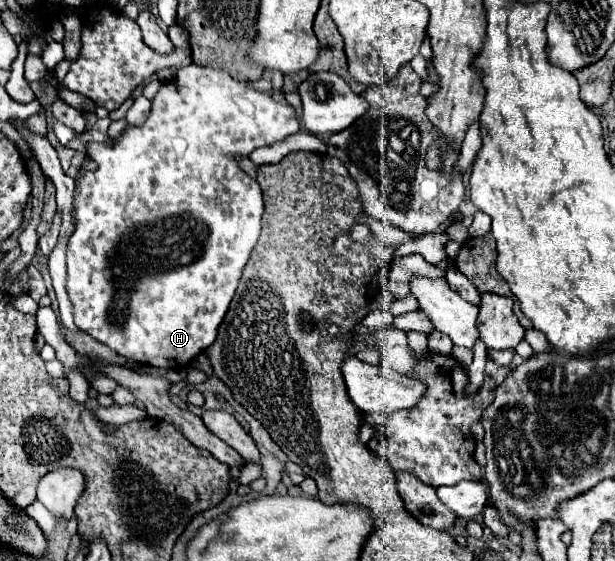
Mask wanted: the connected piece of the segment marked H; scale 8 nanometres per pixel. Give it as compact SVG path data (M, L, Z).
M182 67L178 69L176 77L170 83L162 83L158 93L152 99L150 115L142 127L130 127L124 137L108 147L108 145L98 145L90 143L88 145L88 155L98 163L96 171L90 171L82 177L80 181L80 193L76 199L76 215L78 215L78 229L68 241L66 249L66 267L68 267L68 281L66 289L72 301L72 311L74 311L74 323L80 327L80 331L88 333L96 341L108 345L112 351L136 361L140 365L176 365L176 367L186 367L190 361L200 355L204 349L208 349L214 339L218 325L222 323L228 305L234 297L234 291L238 287L242 269L250 257L250 251L254 249L258 237L260 237L260 217L264 211L262 203L262 191L256 179L250 179L242 167L240 159L248 157L254 149L258 147L268 147L278 141L284 141L288 135L300 131L300 121L288 103L274 101L270 93L260 93L250 87L250 83L236 81L230 73L222 69L212 69L212 67Z

